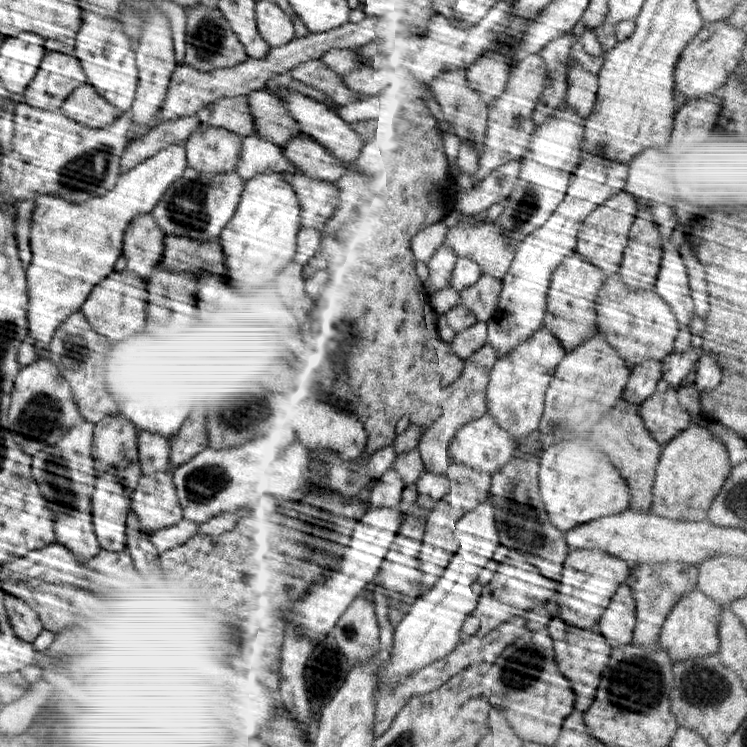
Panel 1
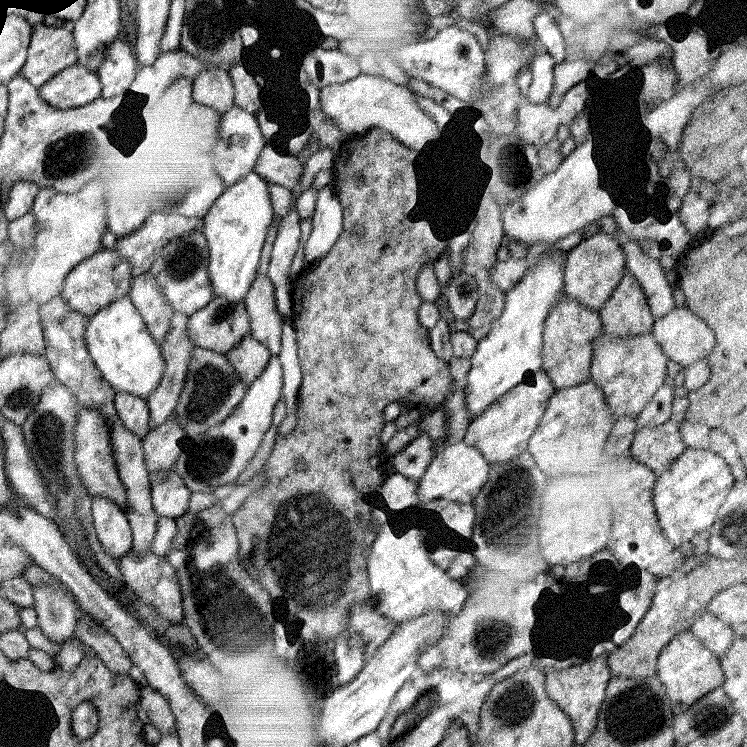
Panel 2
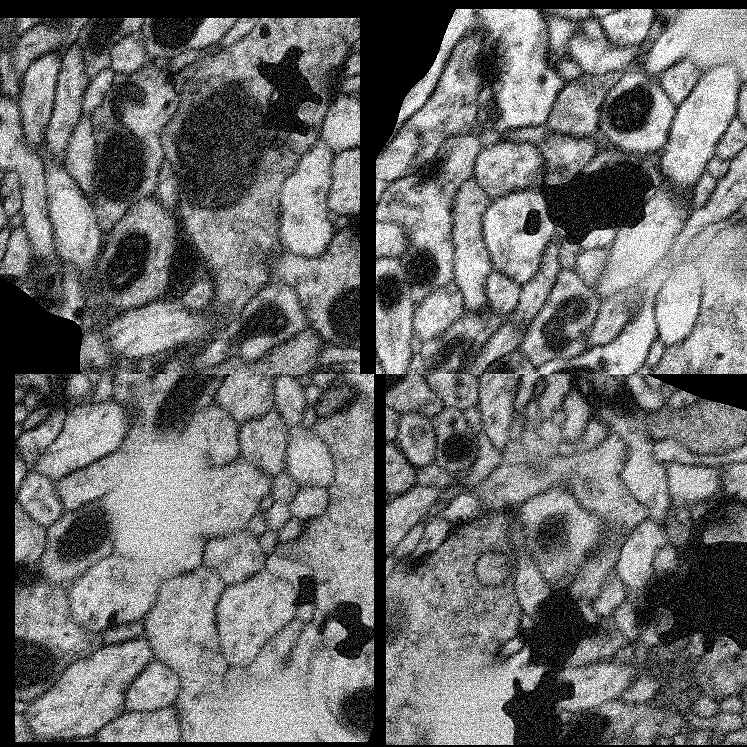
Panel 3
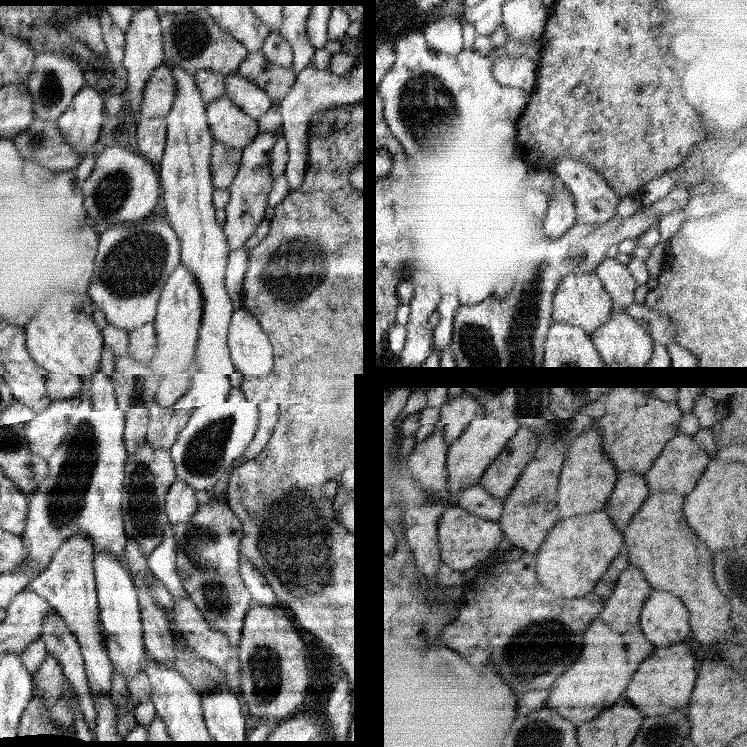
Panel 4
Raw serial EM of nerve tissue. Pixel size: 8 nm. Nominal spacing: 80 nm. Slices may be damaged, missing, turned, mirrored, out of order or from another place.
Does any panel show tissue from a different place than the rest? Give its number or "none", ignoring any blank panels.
none

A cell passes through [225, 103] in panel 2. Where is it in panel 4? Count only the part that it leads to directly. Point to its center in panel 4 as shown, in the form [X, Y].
[159, 93]

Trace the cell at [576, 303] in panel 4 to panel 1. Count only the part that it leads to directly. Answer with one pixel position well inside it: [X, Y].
[601, 240]

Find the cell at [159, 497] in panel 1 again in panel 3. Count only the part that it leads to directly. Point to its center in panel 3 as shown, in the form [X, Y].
[128, 57]

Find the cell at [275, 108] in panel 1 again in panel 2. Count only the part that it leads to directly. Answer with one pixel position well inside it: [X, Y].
[247, 96]

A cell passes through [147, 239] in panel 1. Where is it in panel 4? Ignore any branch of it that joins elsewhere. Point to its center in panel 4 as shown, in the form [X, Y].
[62, 198]

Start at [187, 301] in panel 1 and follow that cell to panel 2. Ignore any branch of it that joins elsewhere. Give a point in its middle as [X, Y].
[145, 294]

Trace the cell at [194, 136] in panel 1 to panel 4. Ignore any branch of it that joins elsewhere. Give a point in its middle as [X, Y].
[151, 134]

